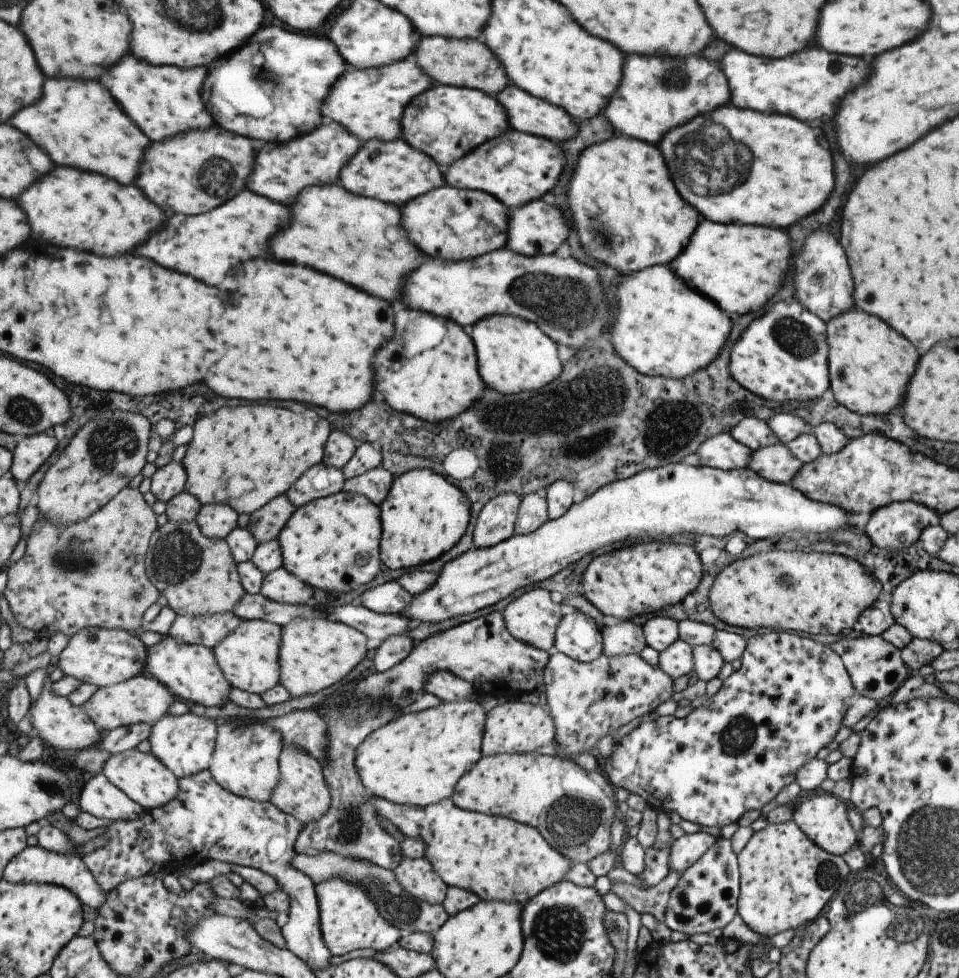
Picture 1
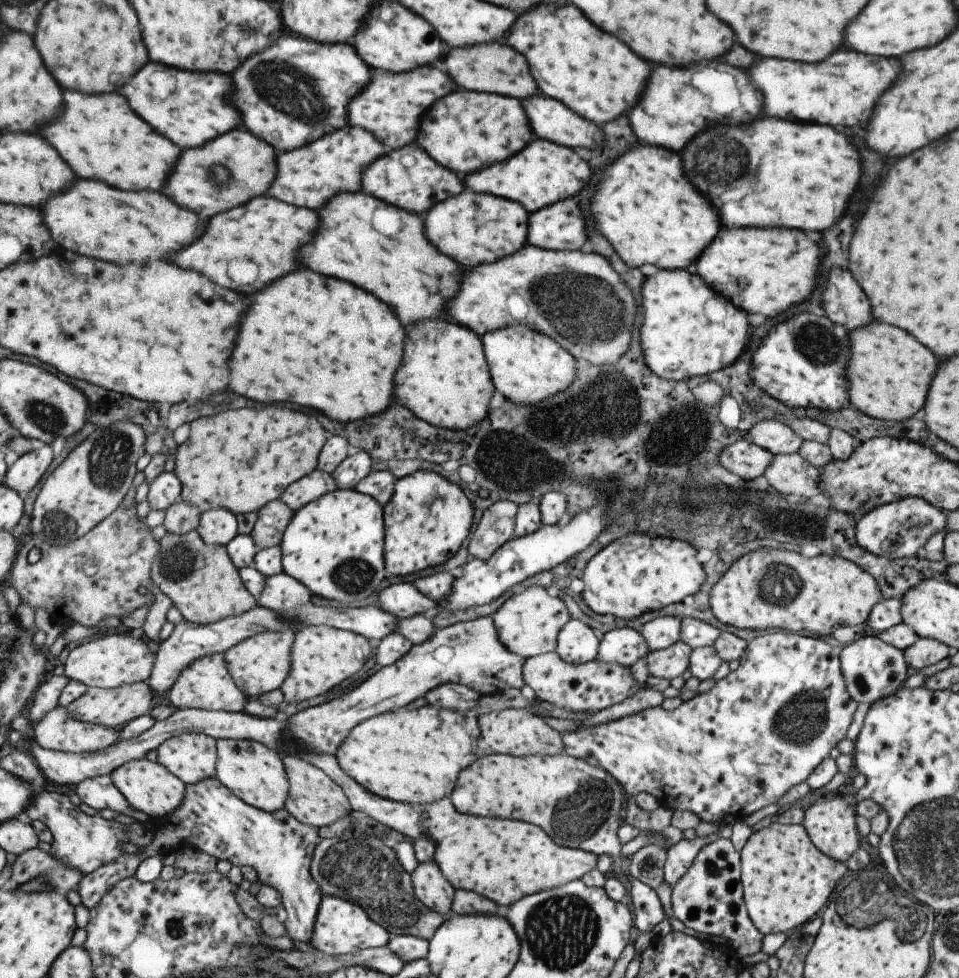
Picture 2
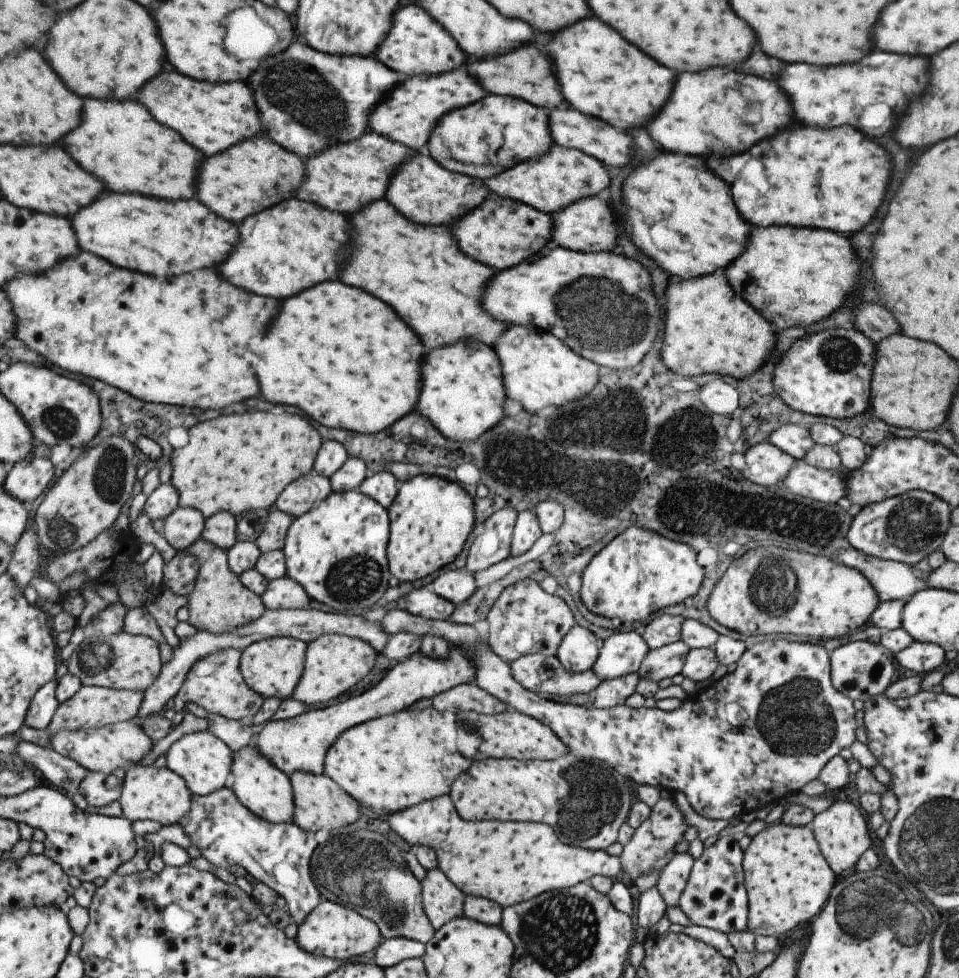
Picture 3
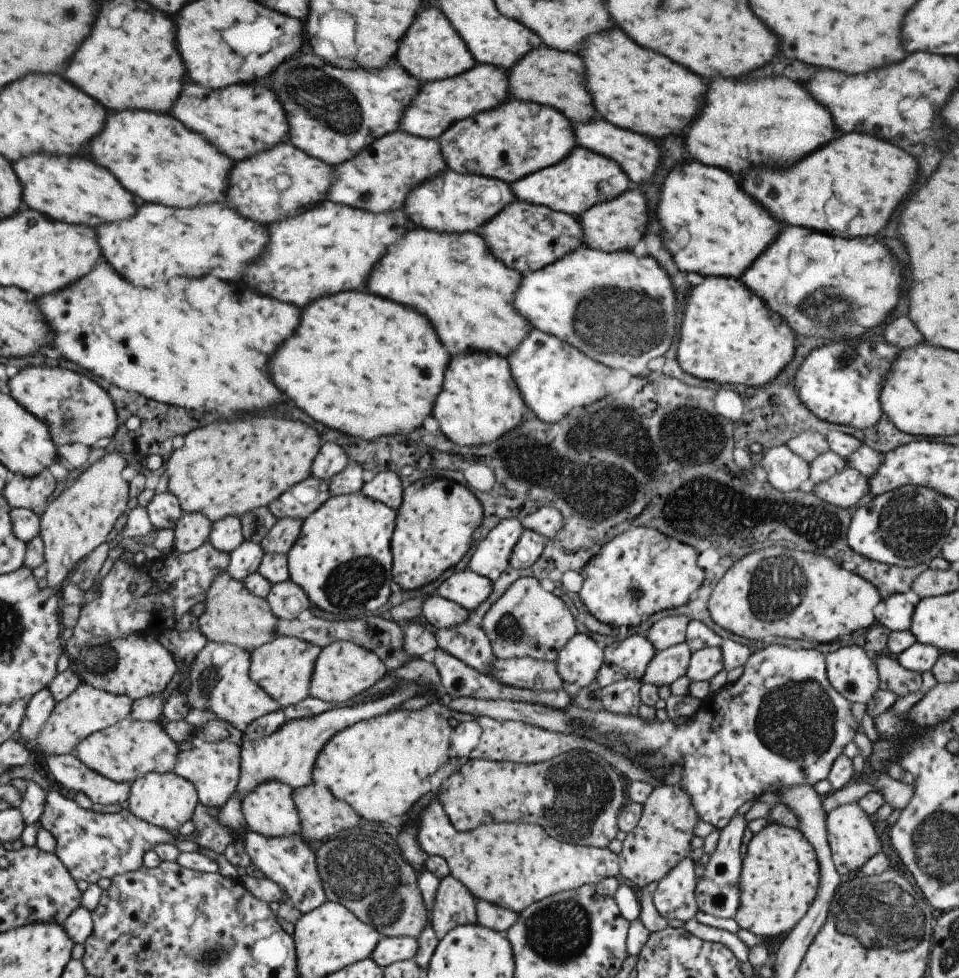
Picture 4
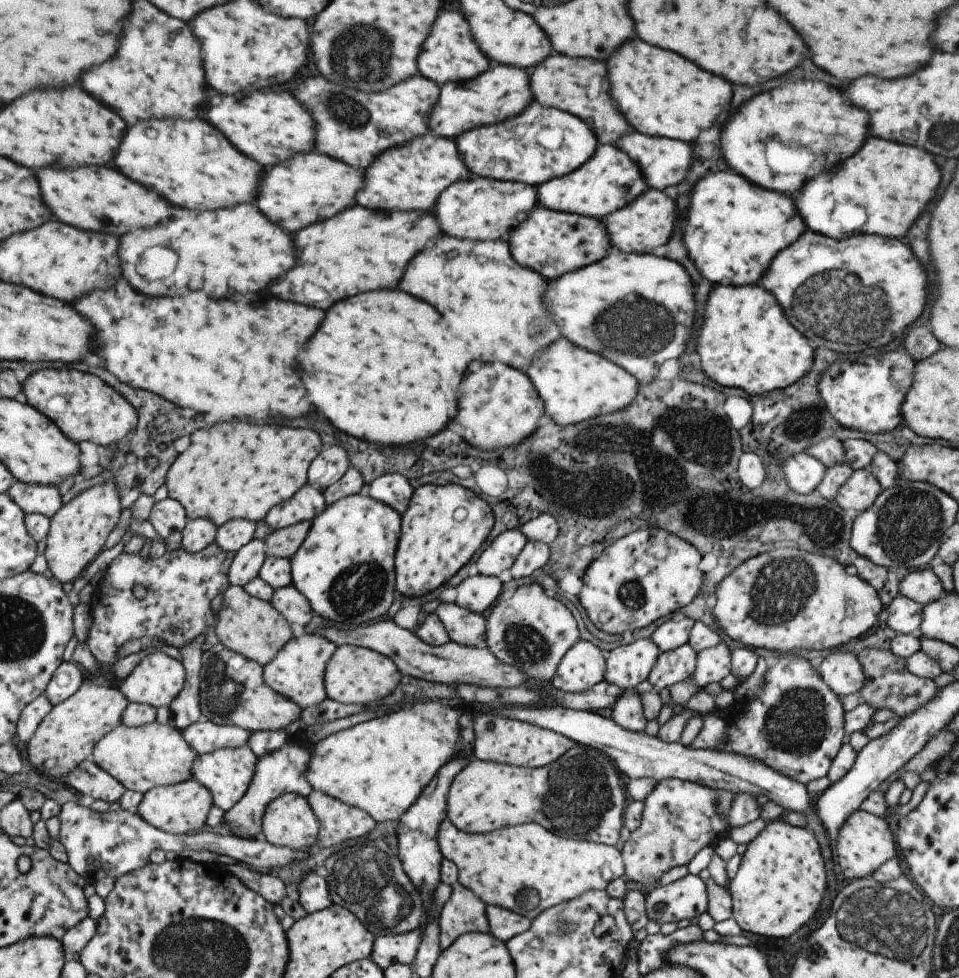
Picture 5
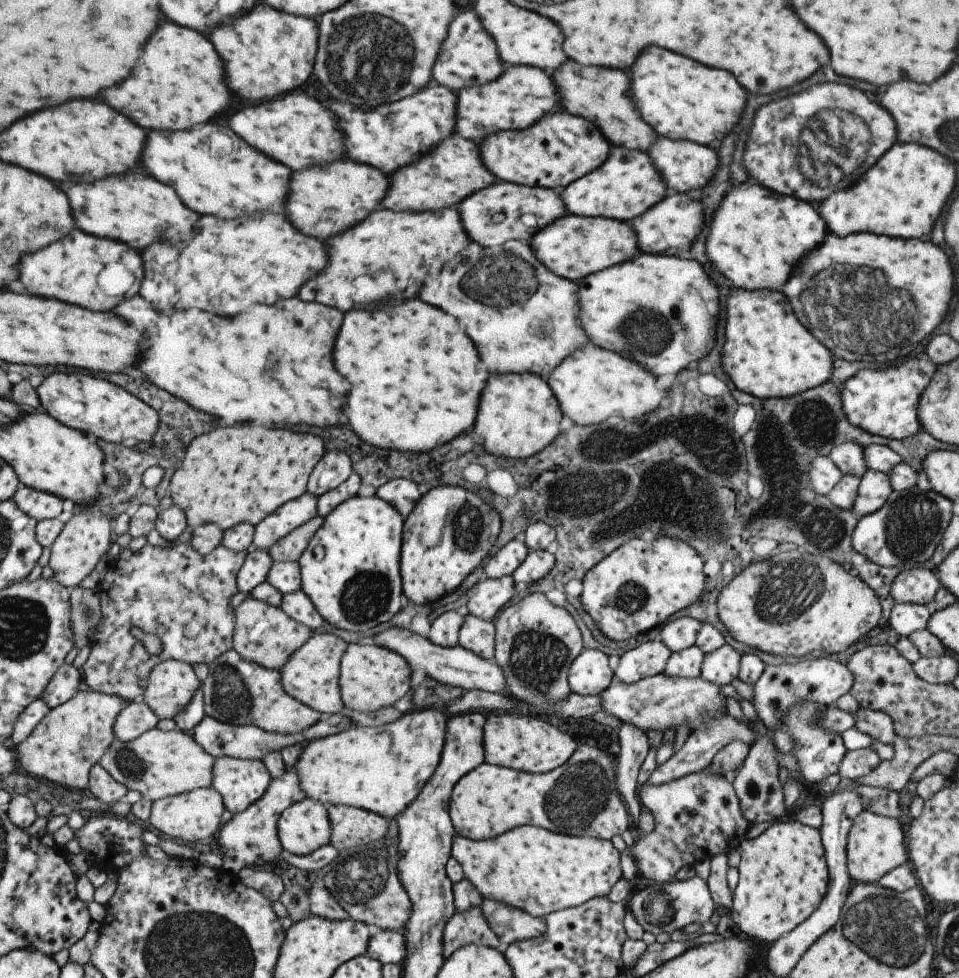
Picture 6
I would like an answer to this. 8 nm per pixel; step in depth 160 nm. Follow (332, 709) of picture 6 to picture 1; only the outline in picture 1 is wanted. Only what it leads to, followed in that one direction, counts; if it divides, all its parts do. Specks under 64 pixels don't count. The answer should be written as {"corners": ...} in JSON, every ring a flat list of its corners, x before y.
{"corners":[[245,619,232,633,211,648,217,666,228,683,239,690,258,695,273,688,279,682,280,634,281,627,276,624]]}

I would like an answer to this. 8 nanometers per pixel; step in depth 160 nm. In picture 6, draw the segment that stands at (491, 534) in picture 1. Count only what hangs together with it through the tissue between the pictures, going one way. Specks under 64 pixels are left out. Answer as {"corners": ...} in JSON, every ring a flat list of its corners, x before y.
{"corners":[[511,539,500,549,494,548,483,562,485,574,489,579,498,579,502,576,511,576,527,556,528,548,524,542]]}

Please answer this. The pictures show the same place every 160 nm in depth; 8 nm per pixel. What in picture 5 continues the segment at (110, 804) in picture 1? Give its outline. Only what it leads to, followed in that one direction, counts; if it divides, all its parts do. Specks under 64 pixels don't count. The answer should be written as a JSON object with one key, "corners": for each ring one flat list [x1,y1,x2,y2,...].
{"corners":[[92,759,81,762,64,779,69,787,81,794,85,801,102,799,113,803,125,792,125,788,109,772,103,771]]}

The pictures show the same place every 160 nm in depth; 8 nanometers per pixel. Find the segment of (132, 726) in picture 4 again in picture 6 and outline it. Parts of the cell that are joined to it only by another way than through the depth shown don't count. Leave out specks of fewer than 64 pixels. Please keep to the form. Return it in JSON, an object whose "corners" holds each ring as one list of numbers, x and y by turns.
{"corners":[[155,727,127,742,115,739,103,755,100,765,114,776,115,782,122,783,127,790,137,790,141,797,153,802,193,789,211,787,214,758,194,741,191,734,176,728,160,731]]}

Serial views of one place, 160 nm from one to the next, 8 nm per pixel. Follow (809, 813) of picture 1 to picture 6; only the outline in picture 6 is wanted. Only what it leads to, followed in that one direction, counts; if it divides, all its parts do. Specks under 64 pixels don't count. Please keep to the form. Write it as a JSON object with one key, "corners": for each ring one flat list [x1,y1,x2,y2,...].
{"corners":[[862,809,855,815,846,836,846,869,853,882,877,883,890,870,909,864,906,838,901,831,904,820,876,815]]}

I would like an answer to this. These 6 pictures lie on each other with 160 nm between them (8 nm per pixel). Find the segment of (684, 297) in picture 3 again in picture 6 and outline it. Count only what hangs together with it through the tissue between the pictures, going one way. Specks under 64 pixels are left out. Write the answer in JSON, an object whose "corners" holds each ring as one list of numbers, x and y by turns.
{"corners":[[731,288,725,314,723,370,731,382,758,399,793,397,827,382,834,369,832,352,795,322,787,300,779,292]]}

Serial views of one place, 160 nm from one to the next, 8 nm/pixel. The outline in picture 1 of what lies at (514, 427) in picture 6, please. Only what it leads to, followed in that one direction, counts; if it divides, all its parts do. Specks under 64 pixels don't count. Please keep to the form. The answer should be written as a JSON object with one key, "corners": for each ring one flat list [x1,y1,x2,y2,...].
{"corners":[[403,308,395,314,395,334,375,354,373,386,396,411,425,422,449,420,481,400,485,388,478,373,474,344,467,332,451,320]]}

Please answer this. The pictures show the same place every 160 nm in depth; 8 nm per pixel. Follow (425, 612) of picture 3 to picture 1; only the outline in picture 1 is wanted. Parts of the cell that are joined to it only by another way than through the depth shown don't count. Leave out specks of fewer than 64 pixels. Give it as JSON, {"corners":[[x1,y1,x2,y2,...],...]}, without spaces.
{"corners":[[390,581,365,590,359,598,361,606,374,613,400,614,410,605,413,596,397,581]]}

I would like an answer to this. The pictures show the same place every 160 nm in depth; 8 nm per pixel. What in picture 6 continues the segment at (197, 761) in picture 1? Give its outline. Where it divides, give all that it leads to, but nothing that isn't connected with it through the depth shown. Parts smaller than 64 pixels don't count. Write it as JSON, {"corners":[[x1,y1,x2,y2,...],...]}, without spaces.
{"corners":[[215,757,210,786,221,795,225,809,240,813,262,798,271,779,262,760]]}

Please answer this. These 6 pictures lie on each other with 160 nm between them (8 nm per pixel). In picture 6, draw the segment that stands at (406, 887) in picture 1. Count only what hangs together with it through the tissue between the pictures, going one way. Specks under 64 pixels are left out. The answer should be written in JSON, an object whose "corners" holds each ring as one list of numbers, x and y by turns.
{"corners":[[479,907,466,911,455,909,442,932,442,957,446,959,454,950,465,945,489,947,502,952,503,946,485,922]]}

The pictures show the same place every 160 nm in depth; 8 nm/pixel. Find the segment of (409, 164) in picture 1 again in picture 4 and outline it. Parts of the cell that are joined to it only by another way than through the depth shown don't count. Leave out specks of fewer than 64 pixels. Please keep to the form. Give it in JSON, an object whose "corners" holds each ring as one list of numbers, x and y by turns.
{"corners":[[447,170,417,185,404,202,407,218,435,232,475,233,489,222,505,205,517,200,505,181,483,175,459,174]]}

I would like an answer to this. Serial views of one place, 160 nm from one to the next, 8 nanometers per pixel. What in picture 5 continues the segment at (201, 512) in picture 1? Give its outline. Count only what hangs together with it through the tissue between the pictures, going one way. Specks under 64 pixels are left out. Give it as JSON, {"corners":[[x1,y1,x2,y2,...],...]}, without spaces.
{"corners":[[234,519,216,528,214,544,222,552,235,553,253,539,255,523,246,519]]}

